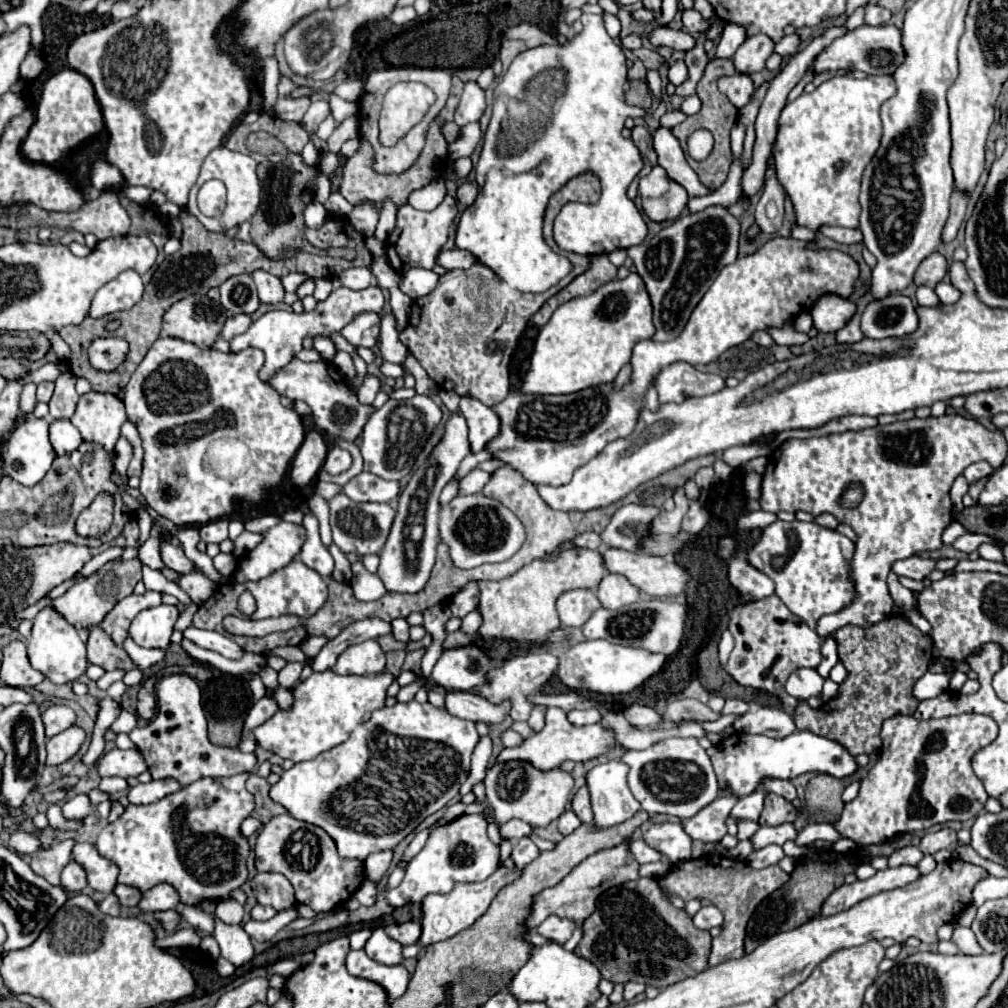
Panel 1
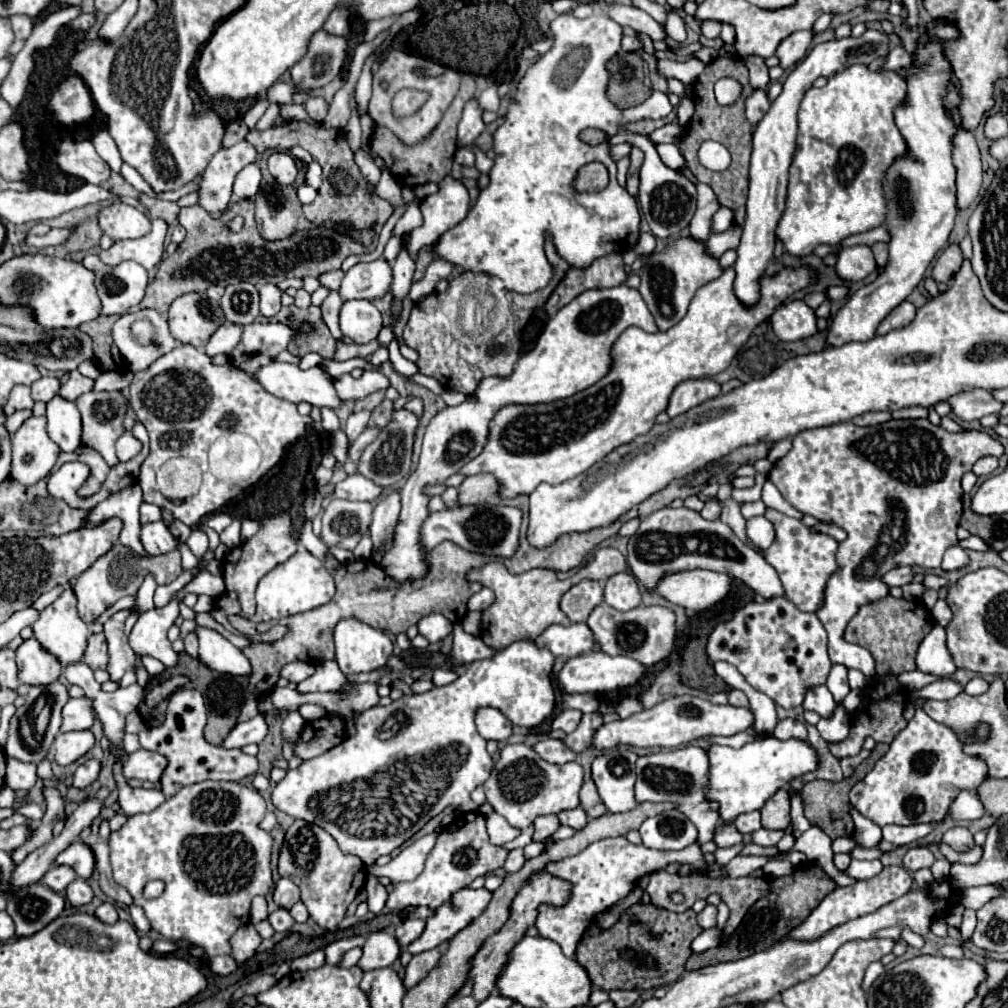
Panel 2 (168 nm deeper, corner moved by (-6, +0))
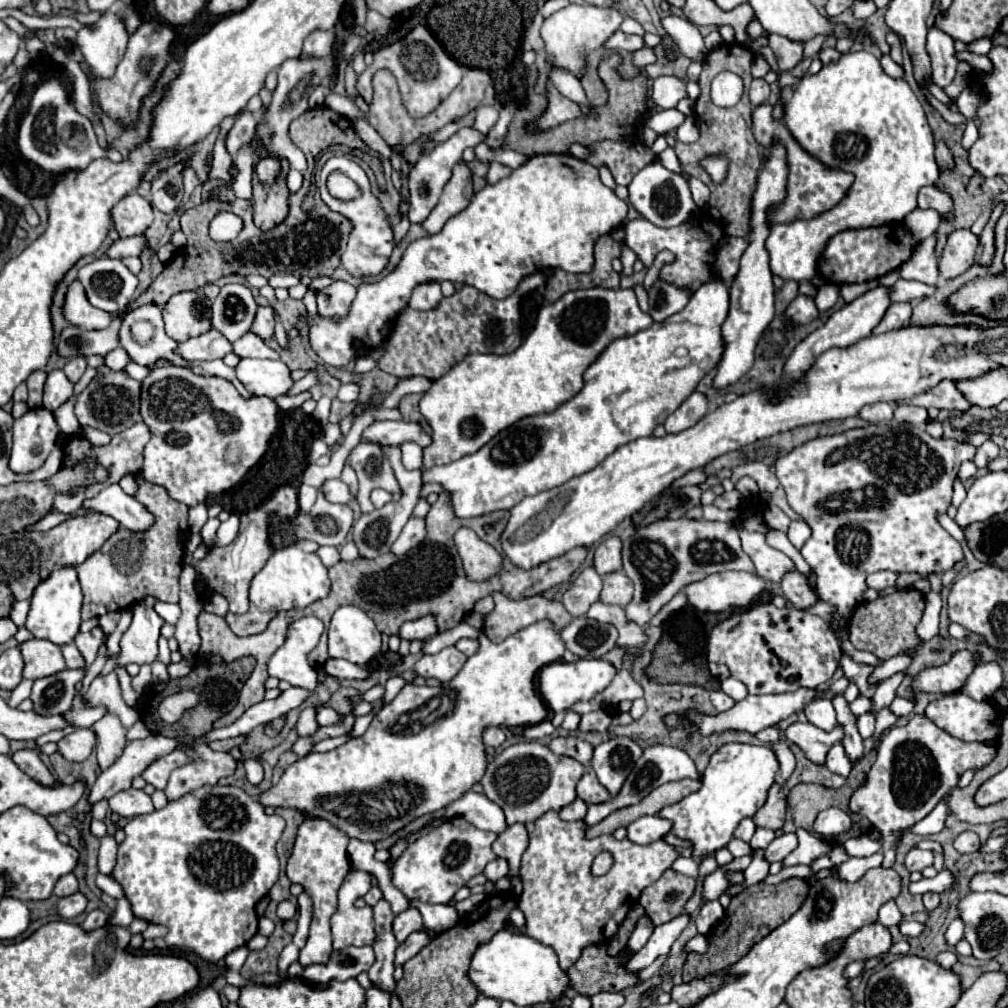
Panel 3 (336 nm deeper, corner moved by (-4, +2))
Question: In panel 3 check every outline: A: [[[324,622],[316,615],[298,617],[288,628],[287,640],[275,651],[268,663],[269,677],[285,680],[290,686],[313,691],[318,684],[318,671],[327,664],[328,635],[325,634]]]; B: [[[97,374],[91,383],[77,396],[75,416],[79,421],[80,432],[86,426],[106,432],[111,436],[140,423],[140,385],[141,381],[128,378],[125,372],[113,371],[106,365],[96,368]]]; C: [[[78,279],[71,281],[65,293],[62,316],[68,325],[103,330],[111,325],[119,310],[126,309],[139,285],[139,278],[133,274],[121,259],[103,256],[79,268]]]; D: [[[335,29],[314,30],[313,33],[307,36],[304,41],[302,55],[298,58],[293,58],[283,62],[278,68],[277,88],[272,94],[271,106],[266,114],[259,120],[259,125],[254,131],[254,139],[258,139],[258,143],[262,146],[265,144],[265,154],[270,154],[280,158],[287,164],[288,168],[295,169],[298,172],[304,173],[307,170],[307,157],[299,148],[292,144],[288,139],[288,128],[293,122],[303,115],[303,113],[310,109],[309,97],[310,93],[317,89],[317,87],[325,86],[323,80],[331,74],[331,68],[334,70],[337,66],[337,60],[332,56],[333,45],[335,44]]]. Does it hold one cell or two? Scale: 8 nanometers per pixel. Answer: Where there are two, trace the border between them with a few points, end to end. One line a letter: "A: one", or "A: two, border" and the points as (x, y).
A: two, border (324, 634), (307, 655), (308, 662), (318, 670)
B: one
C: two, border (78, 279), (84, 288), (88, 301), (114, 316)
D: two, border (301, 56), (316, 55), (331, 56)

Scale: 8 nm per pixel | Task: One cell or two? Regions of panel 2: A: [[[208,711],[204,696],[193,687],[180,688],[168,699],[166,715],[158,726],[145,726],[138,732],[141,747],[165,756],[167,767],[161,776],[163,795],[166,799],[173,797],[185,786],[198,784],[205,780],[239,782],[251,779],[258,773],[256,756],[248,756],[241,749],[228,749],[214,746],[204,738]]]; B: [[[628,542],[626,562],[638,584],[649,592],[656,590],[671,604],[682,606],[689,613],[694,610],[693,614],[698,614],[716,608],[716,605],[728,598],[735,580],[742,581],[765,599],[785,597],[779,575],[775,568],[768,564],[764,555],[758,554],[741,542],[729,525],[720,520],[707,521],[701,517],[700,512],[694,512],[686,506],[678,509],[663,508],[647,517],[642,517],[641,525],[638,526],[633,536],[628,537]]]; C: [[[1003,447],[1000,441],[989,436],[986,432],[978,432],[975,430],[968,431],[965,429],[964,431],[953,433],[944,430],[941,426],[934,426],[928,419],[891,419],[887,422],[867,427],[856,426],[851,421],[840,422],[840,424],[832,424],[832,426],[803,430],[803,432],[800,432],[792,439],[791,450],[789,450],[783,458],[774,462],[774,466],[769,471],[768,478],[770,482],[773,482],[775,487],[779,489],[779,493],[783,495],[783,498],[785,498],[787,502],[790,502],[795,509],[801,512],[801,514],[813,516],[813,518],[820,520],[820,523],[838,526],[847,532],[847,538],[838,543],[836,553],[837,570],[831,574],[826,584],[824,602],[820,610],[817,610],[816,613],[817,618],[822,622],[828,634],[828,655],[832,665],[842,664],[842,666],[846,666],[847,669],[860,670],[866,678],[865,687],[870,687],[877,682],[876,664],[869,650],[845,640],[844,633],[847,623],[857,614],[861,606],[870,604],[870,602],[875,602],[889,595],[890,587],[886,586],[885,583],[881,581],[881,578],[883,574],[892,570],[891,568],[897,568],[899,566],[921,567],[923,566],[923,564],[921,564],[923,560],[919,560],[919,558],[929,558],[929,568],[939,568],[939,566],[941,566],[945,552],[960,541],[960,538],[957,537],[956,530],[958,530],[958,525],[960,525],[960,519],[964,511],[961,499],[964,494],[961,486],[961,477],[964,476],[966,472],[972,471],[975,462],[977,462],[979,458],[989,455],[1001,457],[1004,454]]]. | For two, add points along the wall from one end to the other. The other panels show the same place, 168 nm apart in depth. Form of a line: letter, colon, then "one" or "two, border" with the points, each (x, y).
A: one
B: two, border (735, 579), (729, 573), (707, 568), (696, 568), (666, 575), (656, 585), (656, 589)
C: one

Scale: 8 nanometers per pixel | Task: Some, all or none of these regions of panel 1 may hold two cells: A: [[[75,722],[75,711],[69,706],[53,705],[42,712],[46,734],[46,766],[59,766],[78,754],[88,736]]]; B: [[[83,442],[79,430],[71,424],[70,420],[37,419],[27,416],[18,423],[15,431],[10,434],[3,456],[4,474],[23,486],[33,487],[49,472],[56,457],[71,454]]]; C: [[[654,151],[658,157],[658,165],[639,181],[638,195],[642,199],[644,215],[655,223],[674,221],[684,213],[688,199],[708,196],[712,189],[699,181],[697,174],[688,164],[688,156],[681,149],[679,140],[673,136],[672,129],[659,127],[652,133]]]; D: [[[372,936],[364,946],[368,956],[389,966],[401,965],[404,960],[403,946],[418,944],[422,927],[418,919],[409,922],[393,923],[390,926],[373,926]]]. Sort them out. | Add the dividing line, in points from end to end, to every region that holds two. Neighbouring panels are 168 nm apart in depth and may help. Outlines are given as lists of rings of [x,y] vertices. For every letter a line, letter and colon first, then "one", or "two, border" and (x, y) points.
A: two, border (74, 725), (70, 725), (46, 739)
B: two, border (50, 421), (48, 438), (56, 456)
C: two, border (657, 165), (684, 189), (688, 198)
D: two, border (383, 926), (383, 929), (402, 946)

